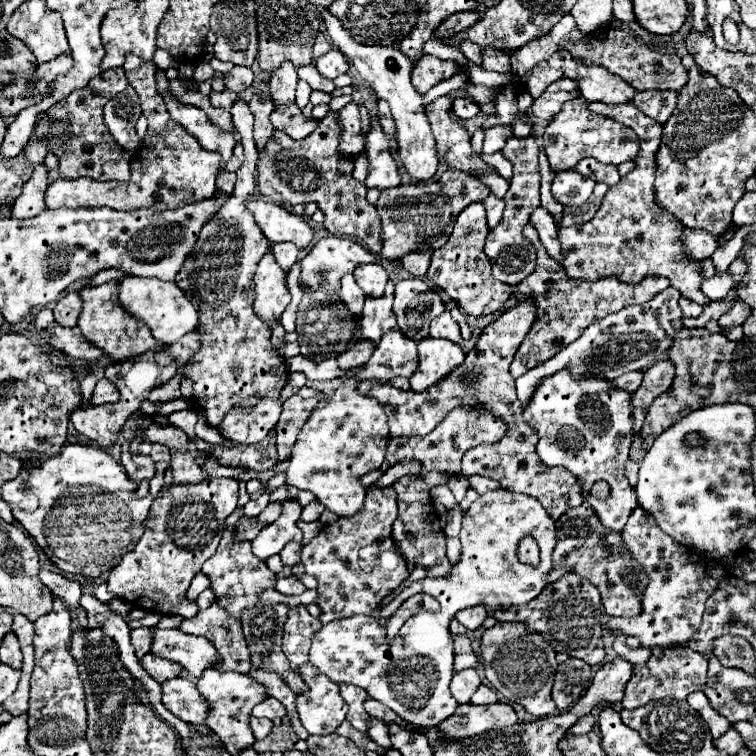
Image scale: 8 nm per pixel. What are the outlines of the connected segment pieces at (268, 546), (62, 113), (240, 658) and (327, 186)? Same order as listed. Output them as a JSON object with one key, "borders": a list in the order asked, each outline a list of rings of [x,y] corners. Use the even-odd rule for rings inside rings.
{"borders":[[[[295,500],[283,502],[283,514],[279,516],[279,520],[263,528],[253,540],[253,554],[261,560],[267,560],[269,556],[279,554],[287,542],[301,542],[299,516],[301,506]]],[[[111,68],[95,76],[85,88],[75,90],[63,100],[49,108],[35,126],[35,138],[47,146],[49,152],[55,152],[59,158],[59,170],[63,178],[93,178],[93,180],[119,180],[127,182],[131,178],[131,154],[127,154],[103,124],[103,106],[121,90],[125,90],[127,78],[123,68]]],[[[213,602],[207,610],[199,610],[195,618],[183,620],[179,628],[193,636],[205,636],[217,648],[223,658],[223,662],[217,664],[219,672],[249,672],[251,654],[241,632],[241,622],[225,608],[219,608],[219,604]]],[[[329,112],[325,118],[319,120],[317,130],[313,134],[309,134],[305,140],[291,140],[289,136],[285,136],[283,132],[275,132],[273,138],[267,142],[265,150],[259,154],[257,160],[257,170],[259,170],[259,192],[273,204],[291,208],[295,204],[307,204],[307,202],[317,202],[319,210],[325,214],[325,222],[323,226],[327,228],[327,232],[331,232],[333,236],[339,238],[353,238],[353,240],[361,240],[369,252],[379,254],[383,248],[383,240],[381,240],[381,220],[379,214],[375,210],[373,204],[367,202],[367,188],[363,188],[361,182],[357,182],[351,172],[353,172],[353,158],[347,160],[341,152],[339,152],[339,124],[337,124],[337,112]]]]}

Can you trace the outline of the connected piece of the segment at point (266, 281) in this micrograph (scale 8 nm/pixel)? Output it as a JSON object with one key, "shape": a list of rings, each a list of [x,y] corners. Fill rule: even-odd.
{"shape":[[[267,252],[261,258],[253,282],[255,282],[253,310],[257,316],[263,318],[263,322],[269,324],[275,318],[279,318],[291,302],[291,294],[285,288],[285,272],[275,262],[271,252]]]}

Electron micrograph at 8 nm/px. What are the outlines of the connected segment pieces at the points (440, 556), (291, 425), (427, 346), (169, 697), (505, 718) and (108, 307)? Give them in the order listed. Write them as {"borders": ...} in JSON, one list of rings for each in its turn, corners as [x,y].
{"borders":[[[[429,472],[425,478],[419,476],[403,476],[401,480],[397,480],[393,484],[397,496],[399,496],[399,516],[393,524],[393,538],[403,554],[403,558],[407,560],[407,564],[415,566],[421,564],[427,570],[427,576],[431,578],[441,578],[447,576],[451,572],[451,562],[445,556],[445,534],[439,526],[439,516],[433,508],[431,502],[431,488],[439,486],[439,484],[447,484],[449,478],[441,472]]],[[[321,392],[315,398],[301,398],[301,396],[291,396],[285,404],[283,404],[283,412],[277,424],[277,454],[279,454],[279,462],[289,460],[291,456],[291,448],[303,428],[303,424],[307,422],[307,418],[311,416],[311,412],[317,408],[317,404],[325,398],[325,394]]],[[[425,338],[419,344],[419,370],[411,376],[411,388],[415,392],[425,392],[429,386],[447,378],[447,372],[463,364],[463,350],[451,340]]],[[[173,678],[163,684],[163,704],[187,724],[205,724],[207,720],[207,702],[197,684],[187,678]]],[[[463,704],[455,710],[453,716],[439,724],[439,732],[445,738],[459,740],[475,736],[493,728],[507,728],[517,724],[517,714],[509,704],[491,704],[491,706],[473,706]]],[[[107,282],[101,286],[85,286],[79,290],[79,296],[83,300],[83,310],[79,314],[79,328],[83,336],[93,346],[109,354],[113,360],[129,360],[141,352],[147,352],[149,348],[163,346],[151,336],[151,330],[143,324],[143,320],[135,320],[135,316],[131,316],[129,312],[123,312],[115,282]]]]}

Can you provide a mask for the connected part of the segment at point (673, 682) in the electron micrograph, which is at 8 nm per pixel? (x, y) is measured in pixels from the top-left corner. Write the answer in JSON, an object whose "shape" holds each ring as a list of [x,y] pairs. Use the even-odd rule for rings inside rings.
{"shape":[[[667,648],[661,654],[653,654],[645,664],[633,668],[633,676],[629,678],[623,694],[623,708],[635,710],[651,700],[661,700],[673,696],[677,700],[687,700],[691,692],[703,690],[707,678],[707,658],[691,648]]]}

